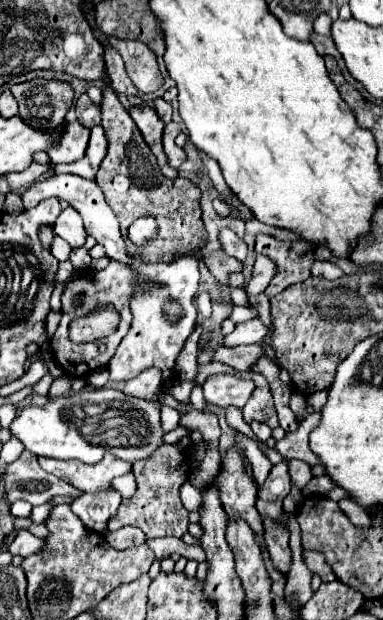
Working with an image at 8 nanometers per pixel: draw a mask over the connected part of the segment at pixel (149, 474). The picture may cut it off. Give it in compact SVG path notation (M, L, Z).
M179 442L163 444L147 460L135 462L133 474L137 478L137 492L121 502L117 516L109 520L107 530L113 530L113 524L133 524L139 526L147 538L159 538L159 536L181 538L189 526L189 518L187 518L189 512L181 504L179 488L187 480L189 472L191 472L191 464Z

